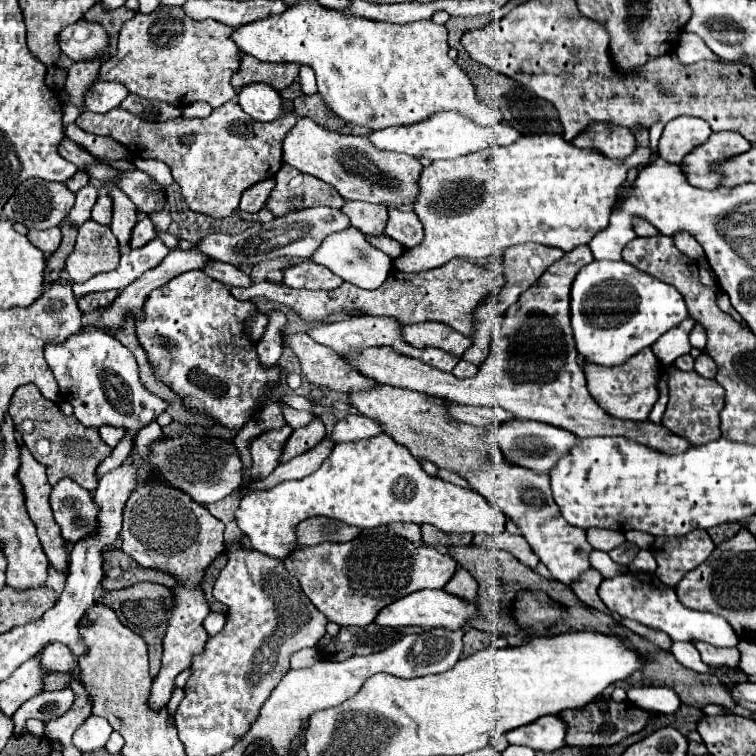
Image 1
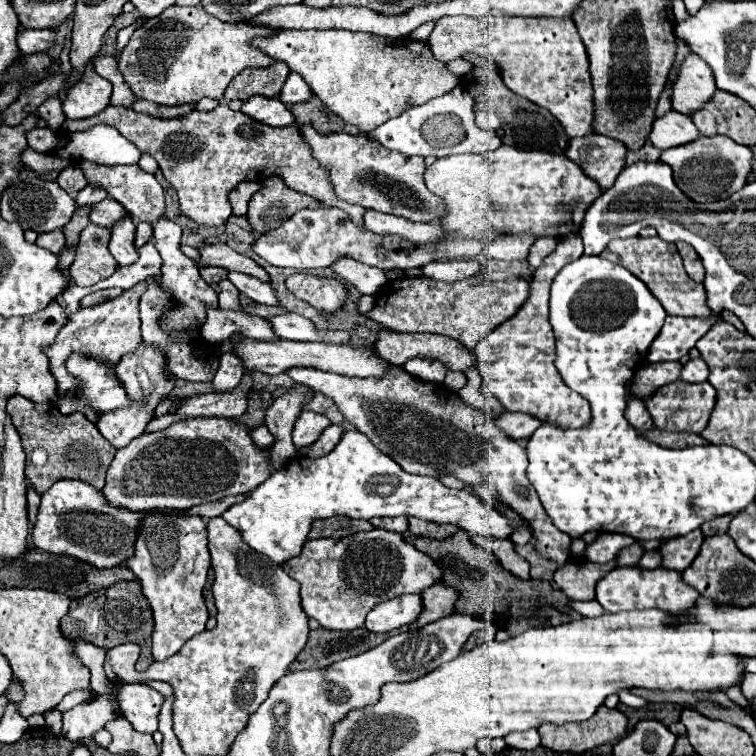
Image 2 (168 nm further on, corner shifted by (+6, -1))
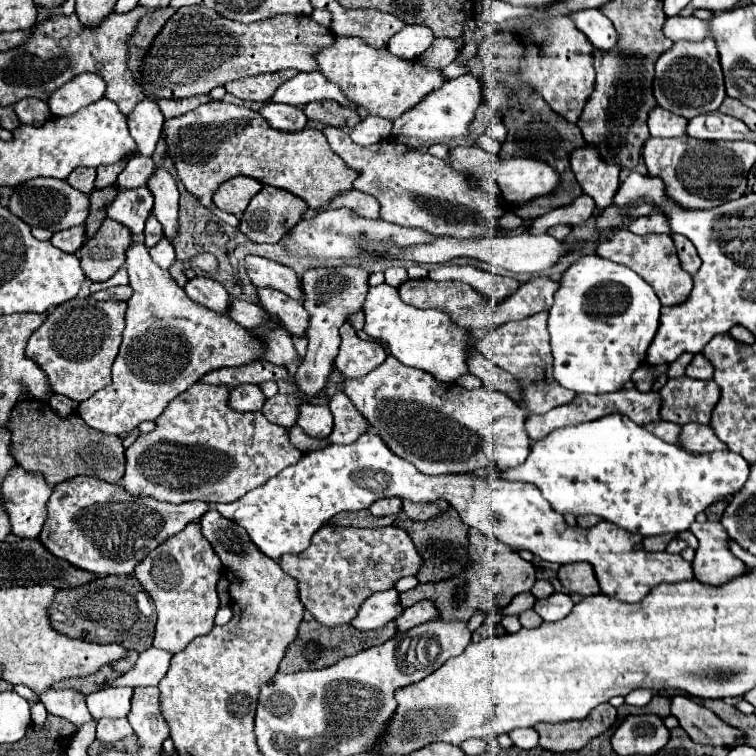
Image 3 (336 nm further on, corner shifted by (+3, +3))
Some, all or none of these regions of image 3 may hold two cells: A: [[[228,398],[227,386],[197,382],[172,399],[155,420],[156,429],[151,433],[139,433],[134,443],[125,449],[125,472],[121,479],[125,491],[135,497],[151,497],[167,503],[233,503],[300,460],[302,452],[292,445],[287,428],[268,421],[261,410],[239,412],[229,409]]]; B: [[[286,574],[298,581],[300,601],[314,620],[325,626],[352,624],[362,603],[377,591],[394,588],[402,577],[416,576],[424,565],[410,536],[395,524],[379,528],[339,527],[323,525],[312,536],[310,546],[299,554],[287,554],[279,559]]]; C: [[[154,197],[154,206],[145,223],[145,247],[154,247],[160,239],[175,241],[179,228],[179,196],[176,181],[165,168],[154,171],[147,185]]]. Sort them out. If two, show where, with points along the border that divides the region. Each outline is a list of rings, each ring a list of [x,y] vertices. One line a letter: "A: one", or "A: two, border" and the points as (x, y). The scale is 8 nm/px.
A: one
B: one
C: two, border (151, 213), (160, 223), (163, 237)

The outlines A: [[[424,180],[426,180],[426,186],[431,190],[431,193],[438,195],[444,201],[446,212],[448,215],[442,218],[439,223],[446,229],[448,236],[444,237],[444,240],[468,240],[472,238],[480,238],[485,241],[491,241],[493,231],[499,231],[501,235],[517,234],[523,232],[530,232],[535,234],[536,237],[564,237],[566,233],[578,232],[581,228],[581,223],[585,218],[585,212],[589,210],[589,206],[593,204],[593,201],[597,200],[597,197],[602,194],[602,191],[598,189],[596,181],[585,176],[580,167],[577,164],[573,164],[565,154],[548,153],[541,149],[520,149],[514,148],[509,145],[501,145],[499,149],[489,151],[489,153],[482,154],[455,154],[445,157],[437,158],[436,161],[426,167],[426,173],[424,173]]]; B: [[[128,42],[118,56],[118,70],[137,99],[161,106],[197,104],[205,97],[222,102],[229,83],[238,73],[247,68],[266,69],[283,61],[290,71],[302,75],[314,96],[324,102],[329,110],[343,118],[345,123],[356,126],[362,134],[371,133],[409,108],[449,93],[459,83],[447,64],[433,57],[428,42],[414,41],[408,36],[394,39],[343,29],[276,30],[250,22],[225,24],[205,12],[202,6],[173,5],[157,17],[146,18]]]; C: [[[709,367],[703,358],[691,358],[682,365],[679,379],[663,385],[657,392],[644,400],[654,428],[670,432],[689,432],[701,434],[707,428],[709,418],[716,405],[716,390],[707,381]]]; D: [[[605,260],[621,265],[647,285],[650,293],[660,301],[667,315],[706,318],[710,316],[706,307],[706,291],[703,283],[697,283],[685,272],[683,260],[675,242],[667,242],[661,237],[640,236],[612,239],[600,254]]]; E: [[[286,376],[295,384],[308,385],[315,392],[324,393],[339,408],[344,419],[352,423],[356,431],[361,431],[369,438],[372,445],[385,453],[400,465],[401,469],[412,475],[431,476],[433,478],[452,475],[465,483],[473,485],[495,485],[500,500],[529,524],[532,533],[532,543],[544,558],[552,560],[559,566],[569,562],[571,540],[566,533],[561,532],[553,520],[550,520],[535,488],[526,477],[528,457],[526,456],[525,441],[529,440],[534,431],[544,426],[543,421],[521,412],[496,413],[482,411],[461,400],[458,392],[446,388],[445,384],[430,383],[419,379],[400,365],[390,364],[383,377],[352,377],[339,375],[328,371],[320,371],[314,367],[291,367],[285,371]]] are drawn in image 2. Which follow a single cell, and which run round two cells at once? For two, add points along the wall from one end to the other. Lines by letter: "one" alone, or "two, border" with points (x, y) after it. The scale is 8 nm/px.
A: one
B: two, border (276, 30), (267, 37), (256, 36), (251, 42), (266, 54), (278, 60)
C: two, border (679, 379), (689, 382), (706, 381)
D: one
E: two, border (498, 414), (495, 423), (513, 438), (524, 441)

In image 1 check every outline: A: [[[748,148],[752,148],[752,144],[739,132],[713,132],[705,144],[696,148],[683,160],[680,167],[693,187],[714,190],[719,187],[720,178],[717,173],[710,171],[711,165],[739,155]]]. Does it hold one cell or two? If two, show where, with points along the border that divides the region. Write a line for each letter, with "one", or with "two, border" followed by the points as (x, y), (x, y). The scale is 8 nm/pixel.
A: one

